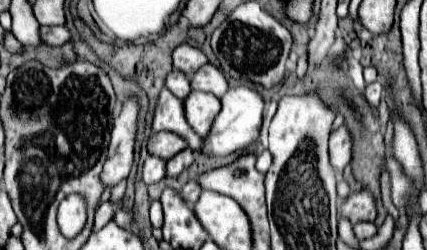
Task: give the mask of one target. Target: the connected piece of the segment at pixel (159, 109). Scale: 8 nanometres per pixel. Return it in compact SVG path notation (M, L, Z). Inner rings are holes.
M165 88L159 92L159 100L153 110L151 130L153 132L161 132L161 130L173 132L181 136L192 150L196 152L201 150L201 137L193 134L193 130L189 130L189 124L185 122L183 100L173 98L173 94L169 94L169 90Z

